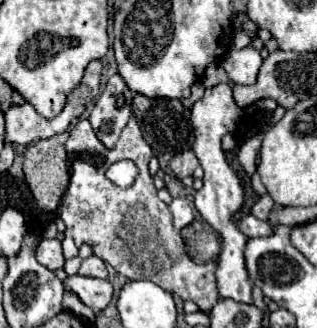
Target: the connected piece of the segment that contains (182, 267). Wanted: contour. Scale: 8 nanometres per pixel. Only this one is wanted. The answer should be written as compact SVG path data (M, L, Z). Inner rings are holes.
M131 118L123 128L113 150L107 150L99 142L89 120L79 120L65 142L65 150L73 154L99 154L105 158L105 164L99 166L71 168L69 188L65 190L59 206L59 216L65 222L65 236L71 236L77 246L89 244L95 256L111 264L115 272L127 276L129 280L153 280L167 292L179 294L183 300L193 300L201 310L211 310L219 300L215 288L215 264L195 264L185 254L183 238L179 230L173 228L173 216L167 204L157 196L157 188L147 168L153 150L143 140L135 118ZM123 156L131 158L139 166L135 184L125 190L113 186L105 178L105 170Z

